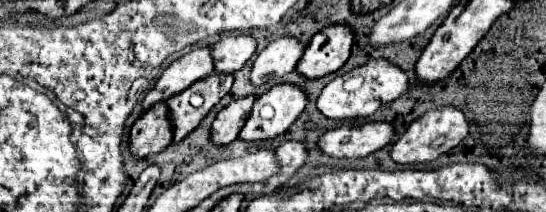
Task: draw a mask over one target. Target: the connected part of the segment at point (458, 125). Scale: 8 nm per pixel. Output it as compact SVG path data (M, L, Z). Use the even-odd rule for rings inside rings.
M438 106L432 108L428 112L424 112L418 120L410 122L408 130L402 134L402 138L394 144L390 156L398 162L398 164L412 164L412 162L432 162L434 158L438 158L440 154L448 152L450 148L458 146L462 142L462 138L468 134L470 124L464 116L464 112L460 108L454 106Z

